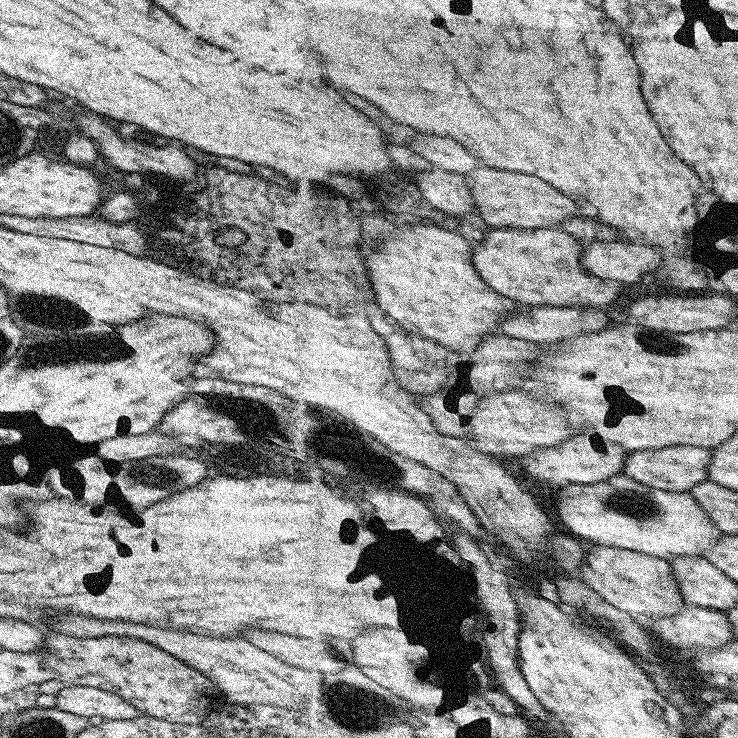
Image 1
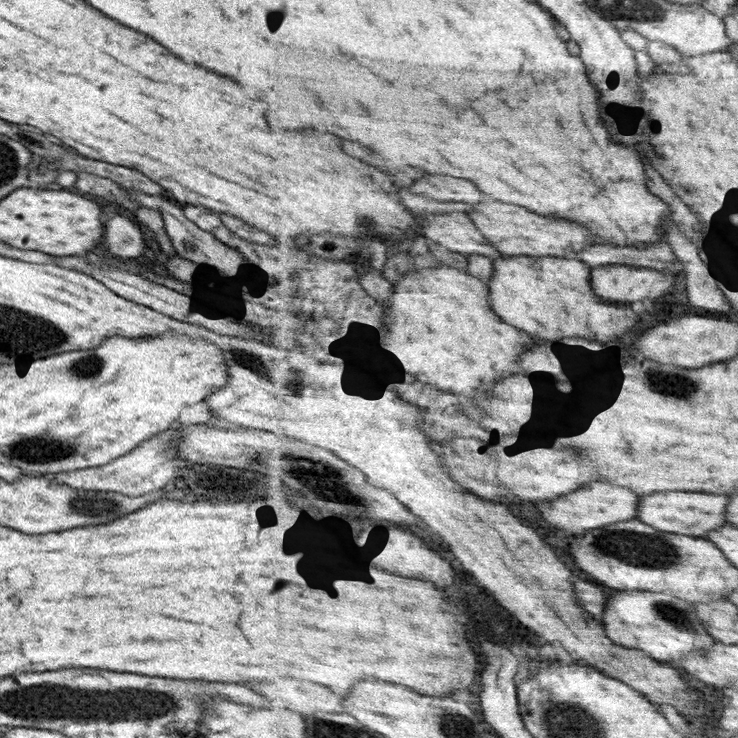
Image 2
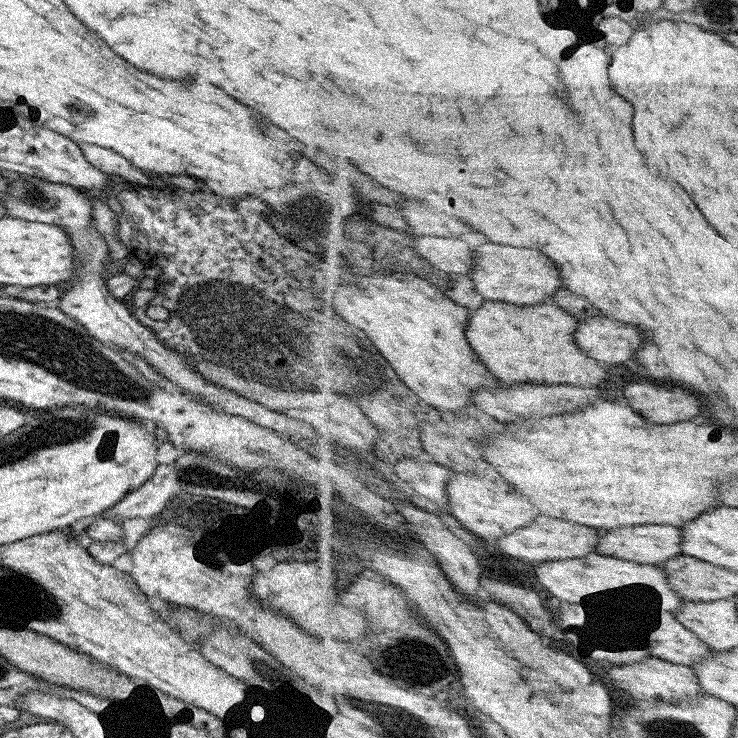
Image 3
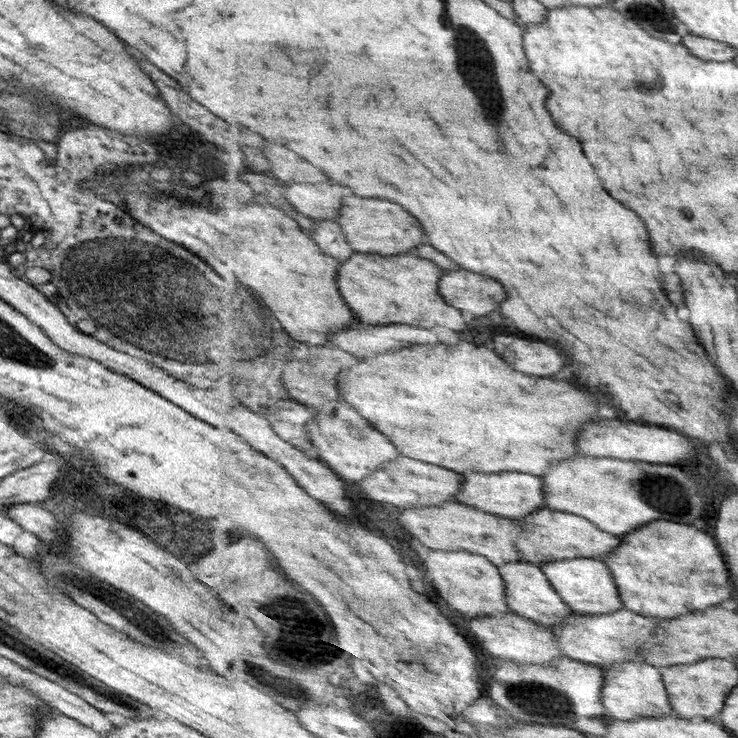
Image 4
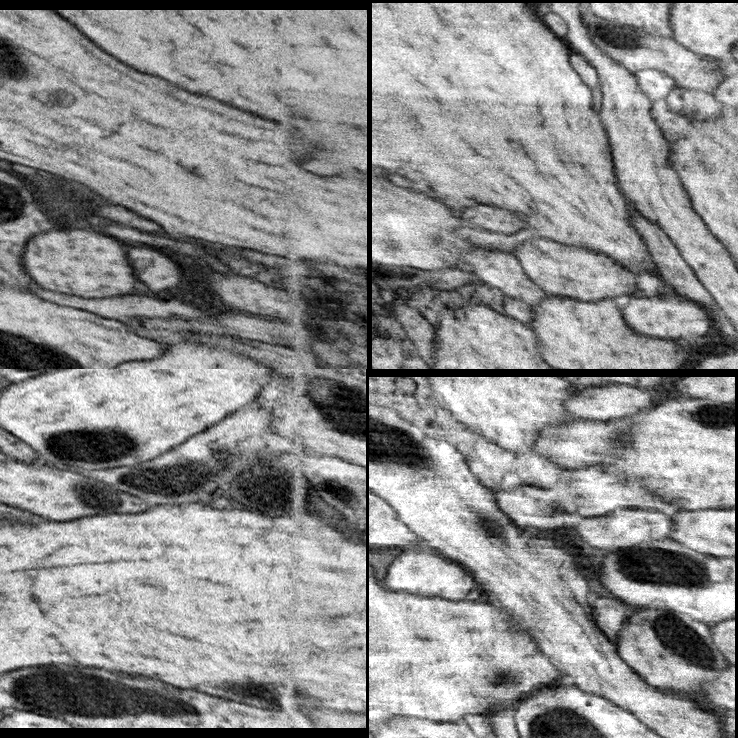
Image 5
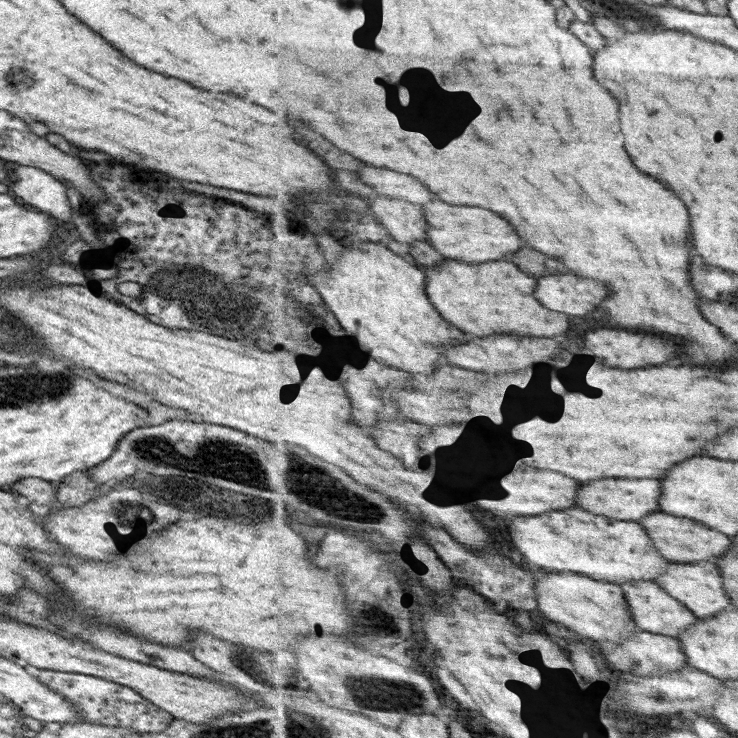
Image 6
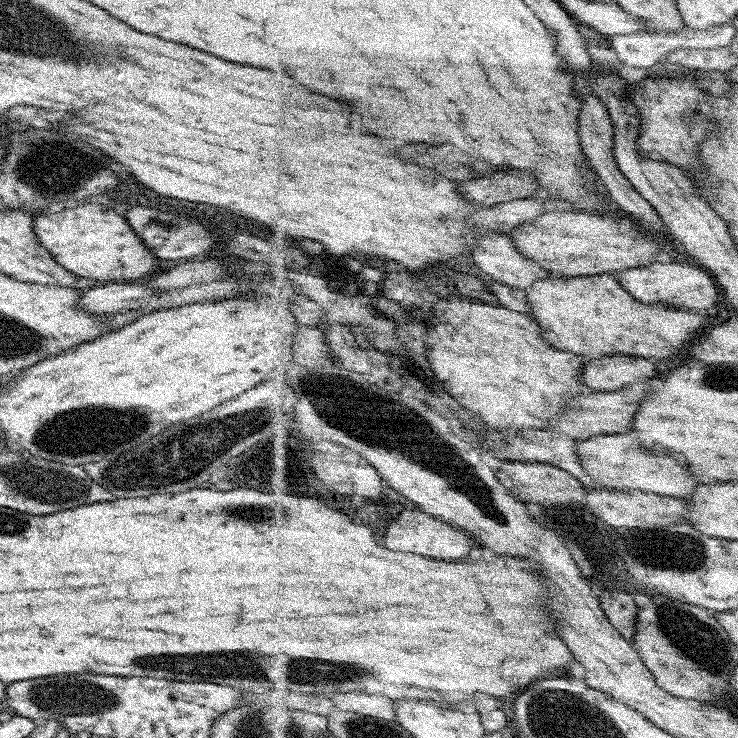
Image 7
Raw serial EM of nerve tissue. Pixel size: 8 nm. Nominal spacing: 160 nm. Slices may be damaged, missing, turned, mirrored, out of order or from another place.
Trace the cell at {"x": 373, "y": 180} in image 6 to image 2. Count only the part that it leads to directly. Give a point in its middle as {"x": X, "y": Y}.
{"x": 444, "y": 189}

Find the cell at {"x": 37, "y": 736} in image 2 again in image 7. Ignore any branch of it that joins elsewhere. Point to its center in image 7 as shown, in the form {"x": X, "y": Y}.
{"x": 18, "y": 727}

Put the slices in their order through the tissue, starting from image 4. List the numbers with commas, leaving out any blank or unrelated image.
4, 3, 6, 1, 2, 5, 7

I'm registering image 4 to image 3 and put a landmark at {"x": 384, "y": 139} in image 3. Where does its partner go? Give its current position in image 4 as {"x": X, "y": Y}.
{"x": 295, "y": 99}

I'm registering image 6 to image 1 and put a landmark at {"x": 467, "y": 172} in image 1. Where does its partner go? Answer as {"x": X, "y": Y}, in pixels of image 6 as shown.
{"x": 443, "y": 209}

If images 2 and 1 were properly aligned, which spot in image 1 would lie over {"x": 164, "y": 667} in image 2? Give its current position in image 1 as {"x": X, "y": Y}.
{"x": 205, "y": 630}

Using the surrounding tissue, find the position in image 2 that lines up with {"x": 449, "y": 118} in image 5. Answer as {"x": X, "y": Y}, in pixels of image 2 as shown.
{"x": 421, "y": 85}

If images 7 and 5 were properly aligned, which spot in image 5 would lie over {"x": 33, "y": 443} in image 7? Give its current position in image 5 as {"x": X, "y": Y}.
{"x": 58, "y": 445}

